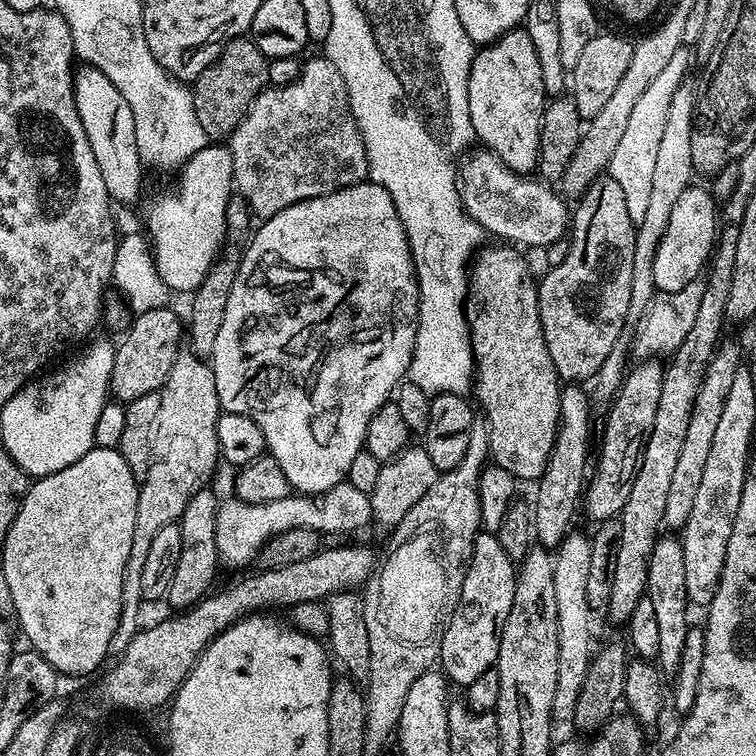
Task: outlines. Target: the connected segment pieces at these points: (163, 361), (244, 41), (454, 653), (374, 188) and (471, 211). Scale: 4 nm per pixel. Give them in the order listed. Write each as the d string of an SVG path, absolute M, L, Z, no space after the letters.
M175 307L155 308L145 312L137 312L127 325L128 333L124 341L119 341L114 370L110 374L110 392L117 401L127 402L134 398L142 398L142 394L159 392L170 374L170 366L174 366L177 356L182 351L180 339L186 336L186 324L174 310Z
M242 35L231 40L220 57L196 77L192 94L194 114L198 114L198 122L202 122L202 130L206 130L209 141L227 141L242 122L256 95L269 87L268 62L268 57L258 50L256 43L247 35Z
M481 531L468 559L462 598L442 634L438 664L453 685L467 686L495 665L502 626L506 626L510 602L514 602L517 571L517 565L508 557L506 550L502 550L502 542L498 542L495 534Z
M365 182L339 188L330 194L286 206L261 224L264 225L256 233L251 233L253 236L252 241L251 236L247 241L248 249L243 249L240 269L230 289L230 299L226 302L226 315L222 317L222 330L218 330L218 339L214 342L210 357L214 386L218 386L218 398L223 411L246 414L258 422L266 438L266 449L276 459L278 466L282 466L282 474L286 474L289 489L306 496L319 496L322 492L330 491L334 485L345 483L350 462L354 462L358 453L365 451L364 439L370 418L393 399L398 385L408 375L420 313L416 268L412 264L412 251L406 230L398 218L394 198L390 198L381 184Z
M473 151L458 168L464 210L470 218L481 224L491 237L503 238L525 249L545 250L569 235L570 208L564 205L565 197L559 191L551 192L548 189L551 187L542 186L539 179L510 170L492 152L479 151Z

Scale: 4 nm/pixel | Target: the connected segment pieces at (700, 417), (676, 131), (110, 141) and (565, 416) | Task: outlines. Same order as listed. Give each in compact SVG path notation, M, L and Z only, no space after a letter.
M721 343L706 370L706 378L698 390L698 398L694 398L690 426L686 429L686 442L682 442L682 451L678 453L678 463L674 465L674 475L670 481L670 491L666 493L666 514L663 522L665 529L683 529L686 518L690 518L690 510L694 506L694 497L698 494L698 485L700 485L702 473L706 467L706 457L710 455L710 446L722 415L726 397L730 394L730 386L734 382L735 375L741 371L741 345L739 348L736 344Z
M685 82L674 90L674 99L670 102L670 110L666 114L666 126L662 130L662 139L658 145L658 155L654 166L654 175L652 188L650 190L650 199L646 215L642 222L636 225L636 241L634 242L634 275L630 282L630 310L628 311L628 324L632 326L639 325L643 321L648 307L652 304L652 299L657 294L657 286L654 282L654 254L658 250L658 242L662 242L662 234L666 230L666 225L670 223L670 213L674 211L674 205L678 203L678 197L686 189L693 187L694 180L694 158L690 158L690 134L692 133L692 115L696 105L697 89L691 88L691 83Z
M91 66L80 67L74 72L74 98L78 106L78 116L82 118L82 130L86 130L86 138L90 138L90 150L94 150L94 158L102 170L102 182L106 182L108 199L132 204L144 188L146 171L146 165L138 154L134 114L130 111L126 98L122 98L118 86L114 86L114 82L110 82L110 78L102 74L102 70Z
M564 386L560 390L560 417L558 430L554 438L554 450L550 450L550 462L542 473L536 488L532 522L534 536L539 547L555 550L559 548L565 536L573 531L572 519L576 508L581 507L586 487L586 473L590 468L588 439L592 436L592 410L588 406L588 396L580 386Z

